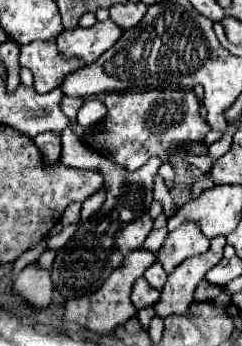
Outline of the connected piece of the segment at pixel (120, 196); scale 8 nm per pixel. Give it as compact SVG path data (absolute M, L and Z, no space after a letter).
M71 127L63 129L61 133L61 163L73 169L99 169L103 173L103 189L105 189L105 203L99 213L83 221L75 235L67 241L65 247L57 251L57 257L51 265L51 279L55 285L55 291L65 299L83 297L89 293L95 293L103 281L123 263L123 257L135 249L139 249L153 229L153 219L149 217L149 205L153 201L153 179L157 175L157 169L161 161L157 157L151 157L147 165L135 171L125 171L111 159L93 153L91 149L85 149L85 145L77 139L75 131Z

